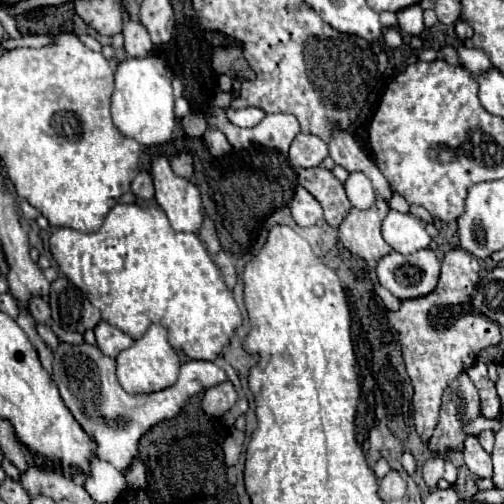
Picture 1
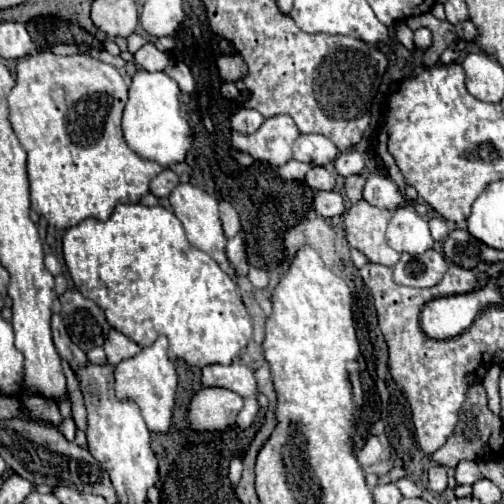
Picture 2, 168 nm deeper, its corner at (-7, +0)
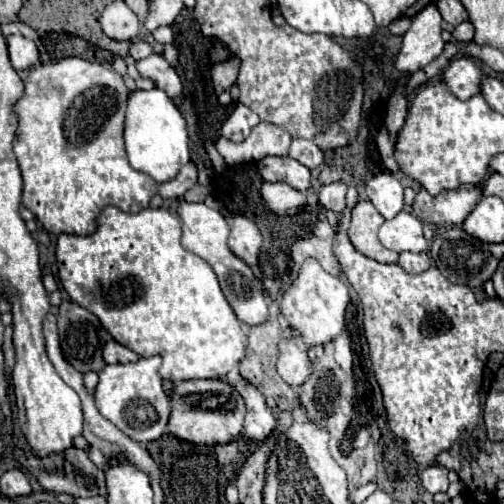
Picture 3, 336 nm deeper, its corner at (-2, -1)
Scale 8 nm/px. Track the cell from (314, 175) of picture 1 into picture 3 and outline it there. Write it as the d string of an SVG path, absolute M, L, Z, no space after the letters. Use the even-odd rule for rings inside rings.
M265 157L259 161L259 173L263 181L287 183L297 191L307 191L311 187L311 171L295 161L293 157Z

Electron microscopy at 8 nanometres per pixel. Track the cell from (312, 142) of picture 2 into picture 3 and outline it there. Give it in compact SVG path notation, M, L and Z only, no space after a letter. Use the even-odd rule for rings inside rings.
M293 139L289 155L309 169L317 169L319 165L323 165L323 151L309 139Z

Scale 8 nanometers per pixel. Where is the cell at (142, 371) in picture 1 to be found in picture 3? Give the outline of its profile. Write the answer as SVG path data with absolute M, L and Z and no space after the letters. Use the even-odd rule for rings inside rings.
M161 357L139 359L127 365L105 365L99 373L99 383L95 387L95 405L103 417L107 417L119 431L123 431L133 441L145 445L159 439L165 433L169 419L169 399L163 391L159 377Z

